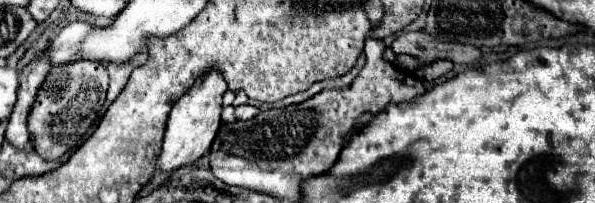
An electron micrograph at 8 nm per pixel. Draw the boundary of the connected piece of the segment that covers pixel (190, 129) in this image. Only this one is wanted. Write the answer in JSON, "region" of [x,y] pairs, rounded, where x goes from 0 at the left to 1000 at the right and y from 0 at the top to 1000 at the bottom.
{"region":[[[355,350],[341,379],[334,379],[321,448],[314,448],[287,537],[287,567],[281,586],[281,635],[271,714],[271,754],[261,803],[261,842],[287,852],[301,823],[324,813],[334,793],[345,754],[351,754],[351,724],[368,645],[371,616],[371,478],[382,448],[382,419],[375,379],[365,350]]]}

